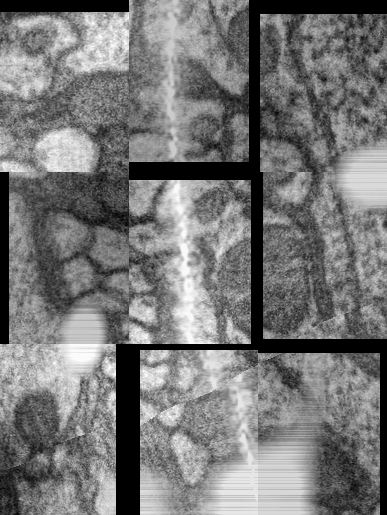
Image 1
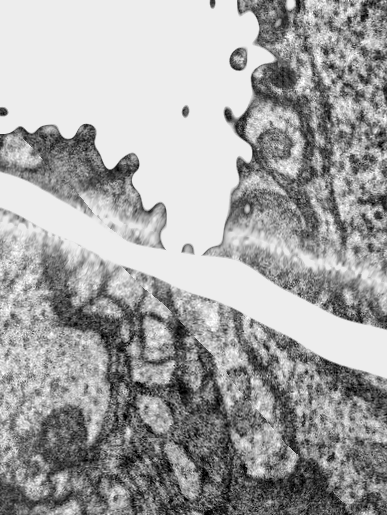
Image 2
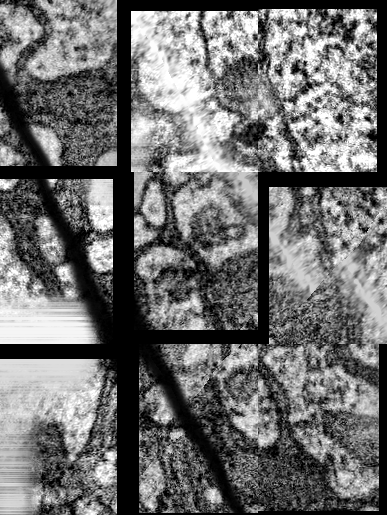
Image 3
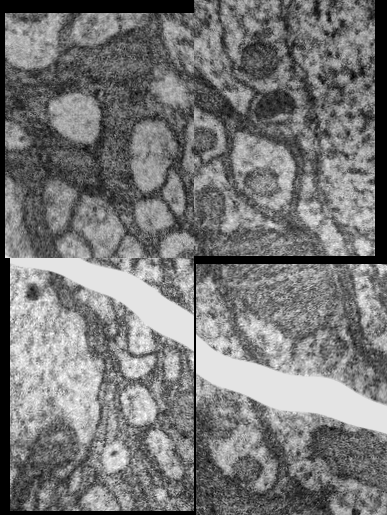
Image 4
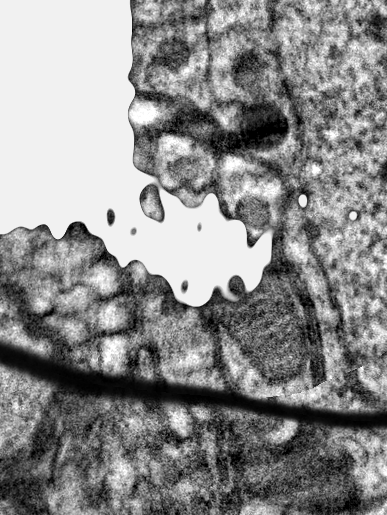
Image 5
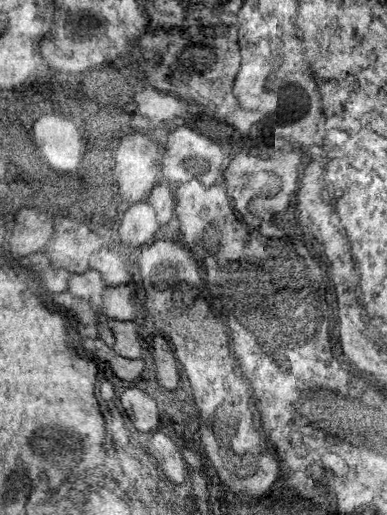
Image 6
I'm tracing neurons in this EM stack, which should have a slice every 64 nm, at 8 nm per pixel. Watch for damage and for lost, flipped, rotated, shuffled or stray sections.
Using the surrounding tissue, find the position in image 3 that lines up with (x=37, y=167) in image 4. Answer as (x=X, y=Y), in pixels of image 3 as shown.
(x=15, y=208)

